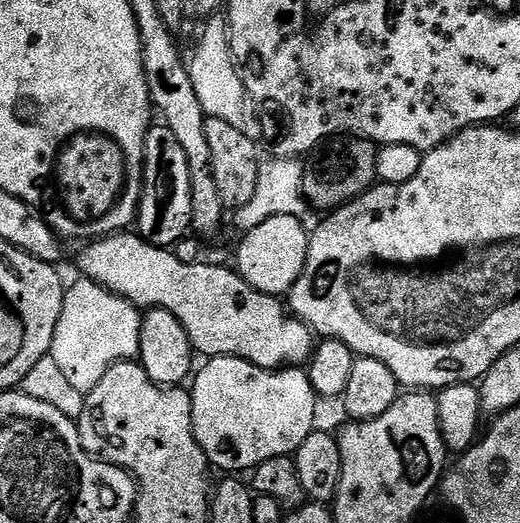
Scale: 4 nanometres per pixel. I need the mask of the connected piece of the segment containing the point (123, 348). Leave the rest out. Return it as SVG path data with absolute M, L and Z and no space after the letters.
M78 280L64 288L61 319L57 319L57 331L53 331L49 355L69 379L71 386L86 395L97 387L97 383L101 383L101 379L105 379L105 371L109 371L111 365L138 358L141 331L138 320L115 321L115 313L119 317L126 315L128 302L117 300L116 294L110 293L96 281Z

